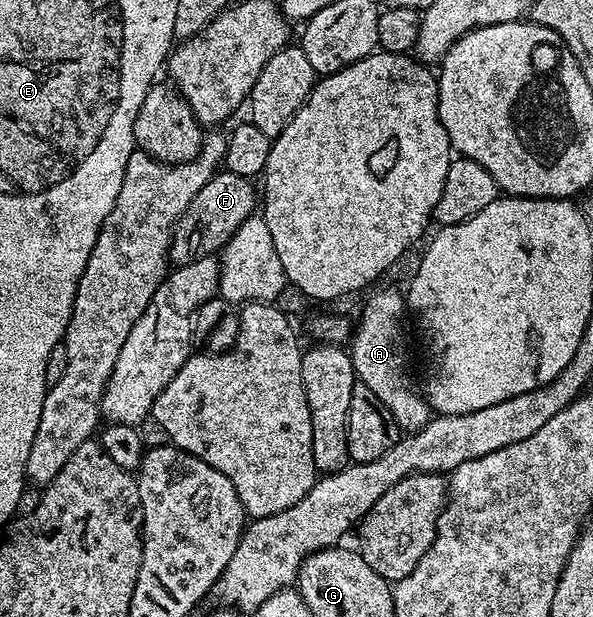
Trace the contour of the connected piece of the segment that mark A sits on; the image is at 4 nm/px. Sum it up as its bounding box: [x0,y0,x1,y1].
[350,289,434,434]

